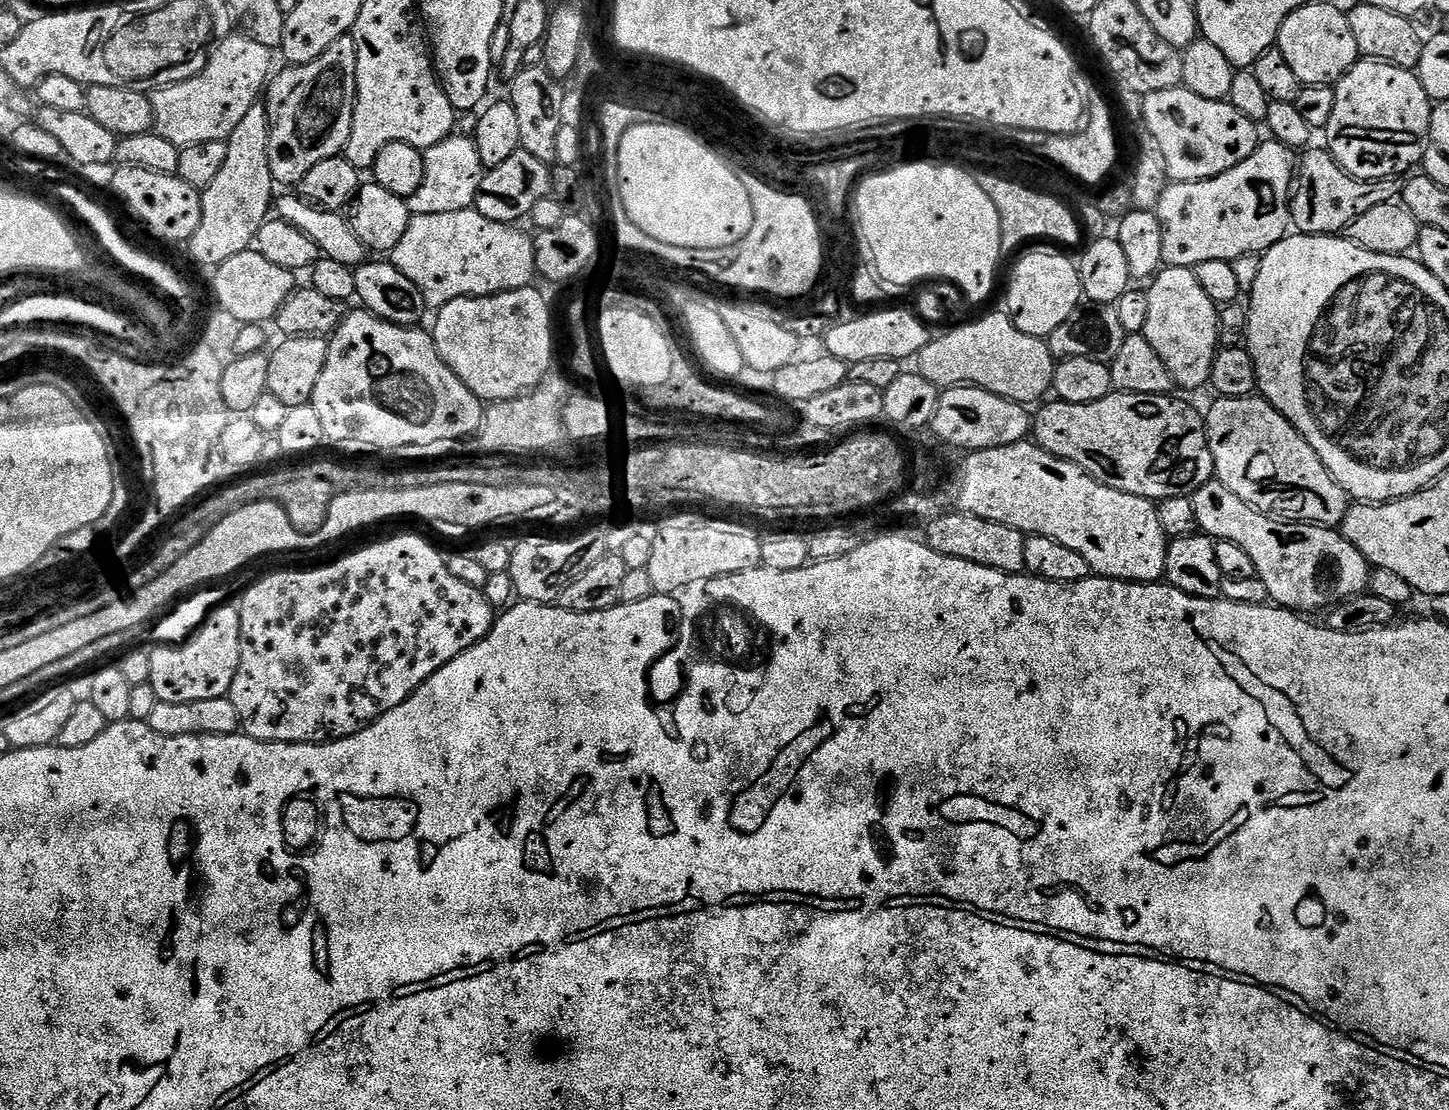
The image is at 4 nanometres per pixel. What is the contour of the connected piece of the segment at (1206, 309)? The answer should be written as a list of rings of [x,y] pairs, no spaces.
[[[1161,267],[1146,291],[1150,298],[1150,311],[1142,334],[1150,346],[1154,346],[1158,358],[1166,362],[1173,385],[1200,388],[1204,384],[1205,387],[1212,379],[1214,358],[1222,337],[1218,306],[1204,293],[1195,271],[1190,268]]]

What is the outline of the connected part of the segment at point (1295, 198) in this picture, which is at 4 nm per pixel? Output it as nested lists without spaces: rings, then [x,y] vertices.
[[[1323,147],[1315,148],[1299,157],[1294,187],[1290,193],[1290,220],[1297,233],[1309,236],[1343,233],[1355,216],[1366,214],[1366,210],[1374,206],[1393,203],[1404,191],[1404,180],[1400,178],[1356,180],[1349,176],[1331,152]]]

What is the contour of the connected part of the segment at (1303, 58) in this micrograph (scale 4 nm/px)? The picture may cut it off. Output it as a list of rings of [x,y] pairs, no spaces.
[[[1310,2],[1282,22],[1276,44],[1282,50],[1286,63],[1298,74],[1301,85],[1331,84],[1341,80],[1357,60],[1361,59],[1358,42],[1354,42],[1354,33],[1350,31],[1348,14],[1336,10],[1327,2]]]

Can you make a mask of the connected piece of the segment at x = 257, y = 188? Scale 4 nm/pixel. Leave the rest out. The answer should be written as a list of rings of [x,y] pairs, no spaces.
[[[257,102],[244,117],[242,122],[227,138],[226,163],[218,178],[203,189],[202,222],[192,235],[192,260],[204,268],[215,270],[234,254],[249,251],[255,245],[258,230],[270,219],[274,208],[274,181],[270,174],[270,122],[268,110],[263,103]]]

